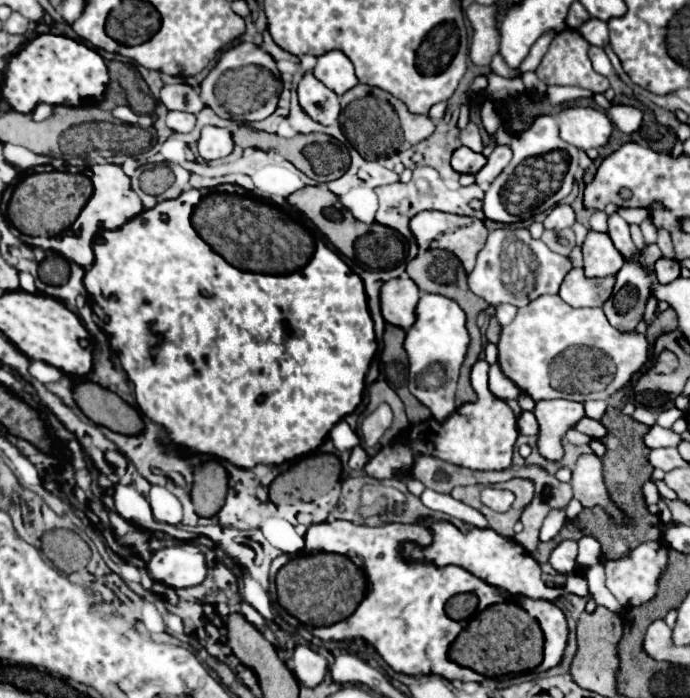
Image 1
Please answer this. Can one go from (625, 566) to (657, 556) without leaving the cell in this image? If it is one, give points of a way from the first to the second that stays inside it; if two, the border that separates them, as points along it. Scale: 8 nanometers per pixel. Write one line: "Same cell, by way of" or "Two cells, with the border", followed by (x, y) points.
Same cell, by way of (642, 563)

